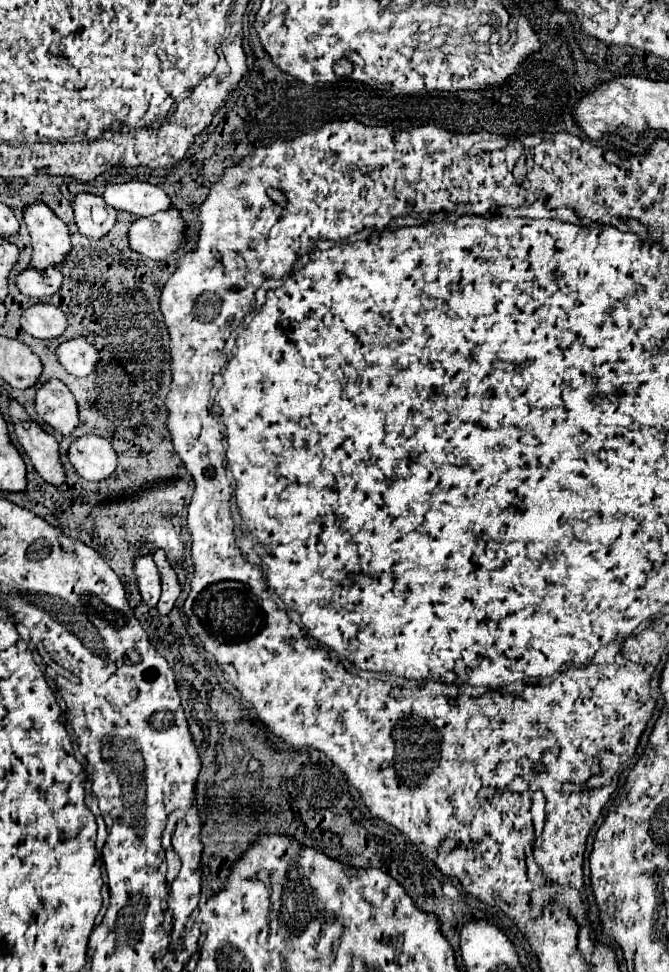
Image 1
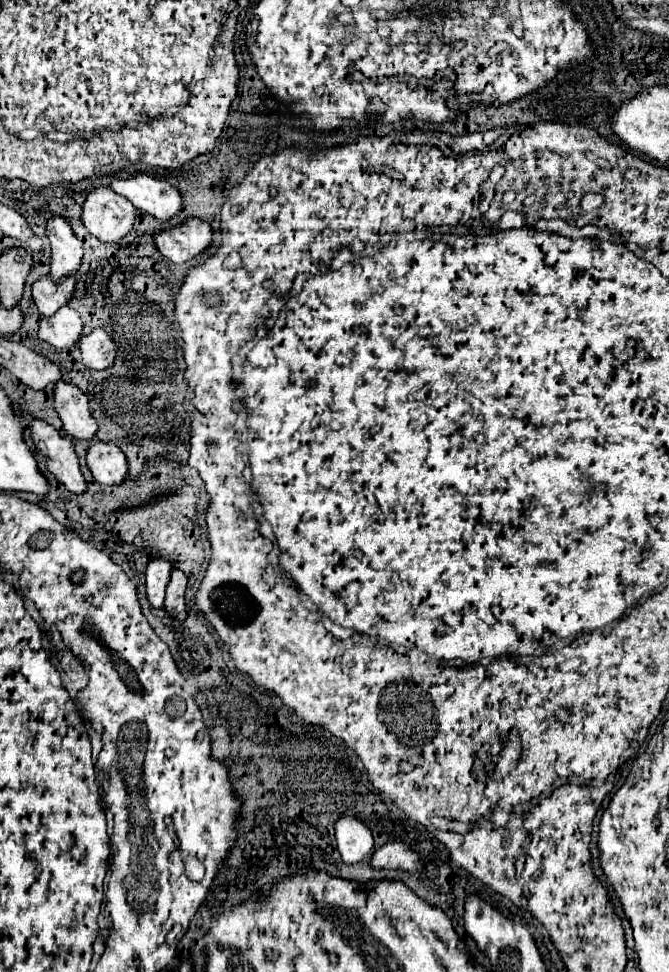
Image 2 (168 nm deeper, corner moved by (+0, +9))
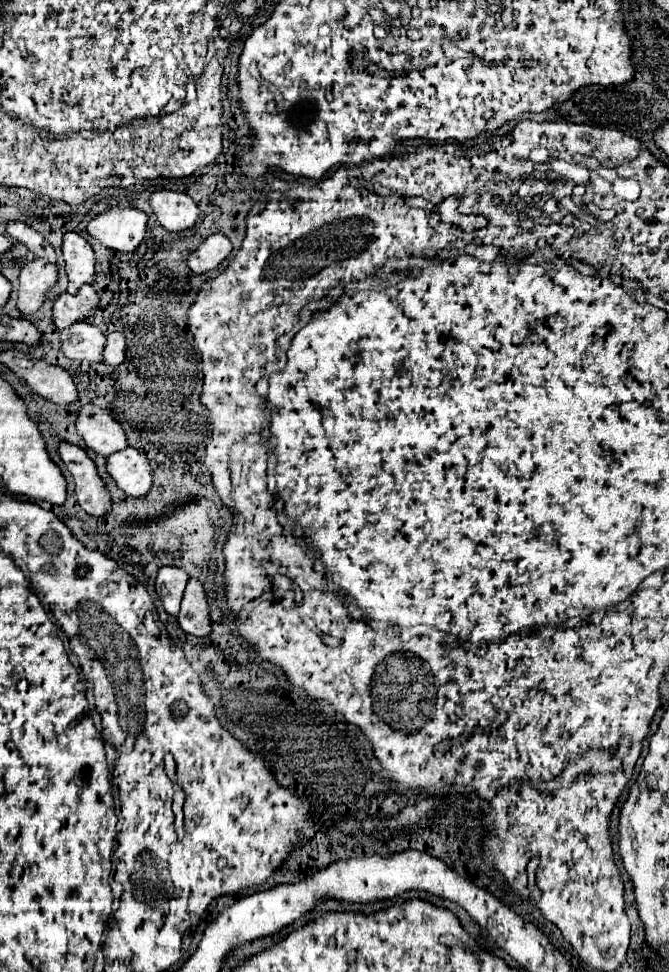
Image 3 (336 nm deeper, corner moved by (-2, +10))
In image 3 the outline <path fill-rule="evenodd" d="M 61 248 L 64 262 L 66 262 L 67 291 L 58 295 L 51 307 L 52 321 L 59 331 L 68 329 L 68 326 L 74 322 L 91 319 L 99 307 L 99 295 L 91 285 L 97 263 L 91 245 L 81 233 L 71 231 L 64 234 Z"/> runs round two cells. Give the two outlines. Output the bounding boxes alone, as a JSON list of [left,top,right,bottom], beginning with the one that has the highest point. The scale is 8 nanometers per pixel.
[[61,232,97,294],[51,283,99,331]]

